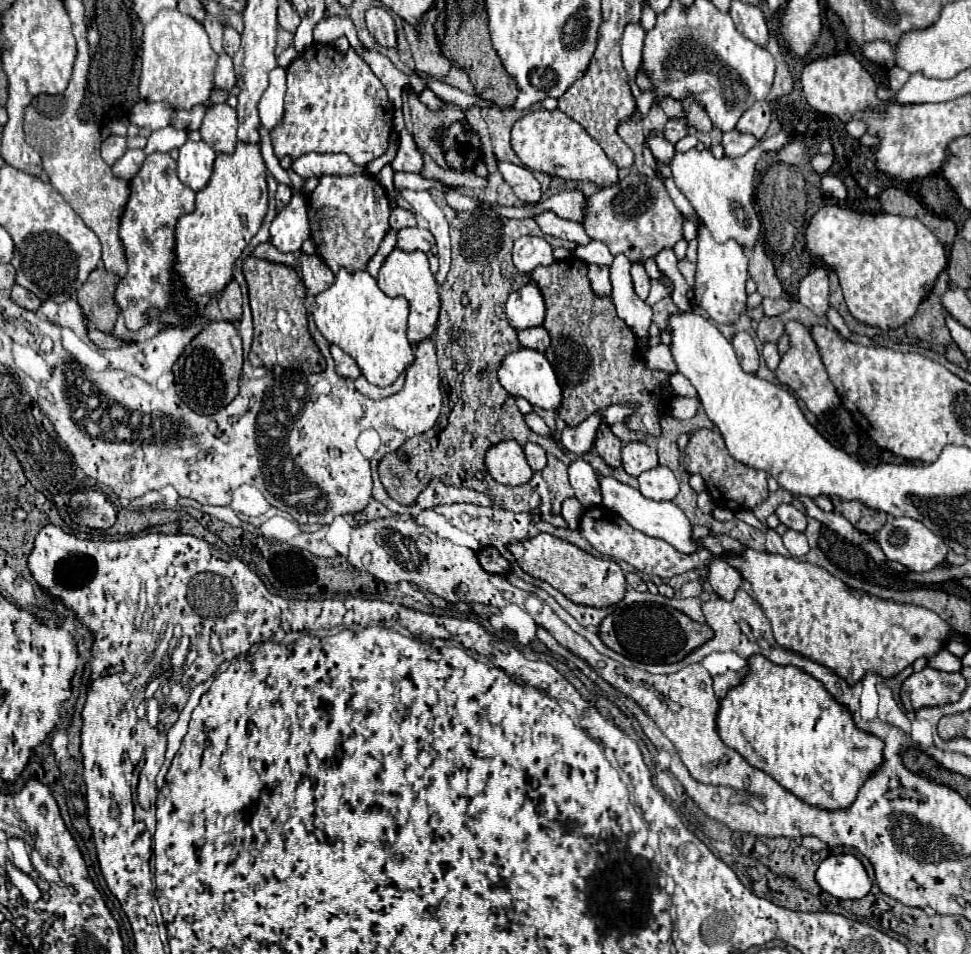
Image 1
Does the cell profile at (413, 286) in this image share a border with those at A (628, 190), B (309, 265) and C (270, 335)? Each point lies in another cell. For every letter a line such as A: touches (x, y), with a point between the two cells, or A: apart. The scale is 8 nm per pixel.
A: apart
B: apart
C: apart

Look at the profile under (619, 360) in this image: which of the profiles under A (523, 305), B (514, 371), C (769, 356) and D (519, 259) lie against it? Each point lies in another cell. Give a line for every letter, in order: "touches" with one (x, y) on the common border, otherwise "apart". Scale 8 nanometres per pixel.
A: touches (542, 297)
B: touches (556, 379)
C: apart
D: touches (541, 265)

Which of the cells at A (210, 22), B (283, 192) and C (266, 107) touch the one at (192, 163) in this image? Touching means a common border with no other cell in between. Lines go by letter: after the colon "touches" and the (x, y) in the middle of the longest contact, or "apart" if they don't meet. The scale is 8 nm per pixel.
A: apart
B: apart
C: apart

